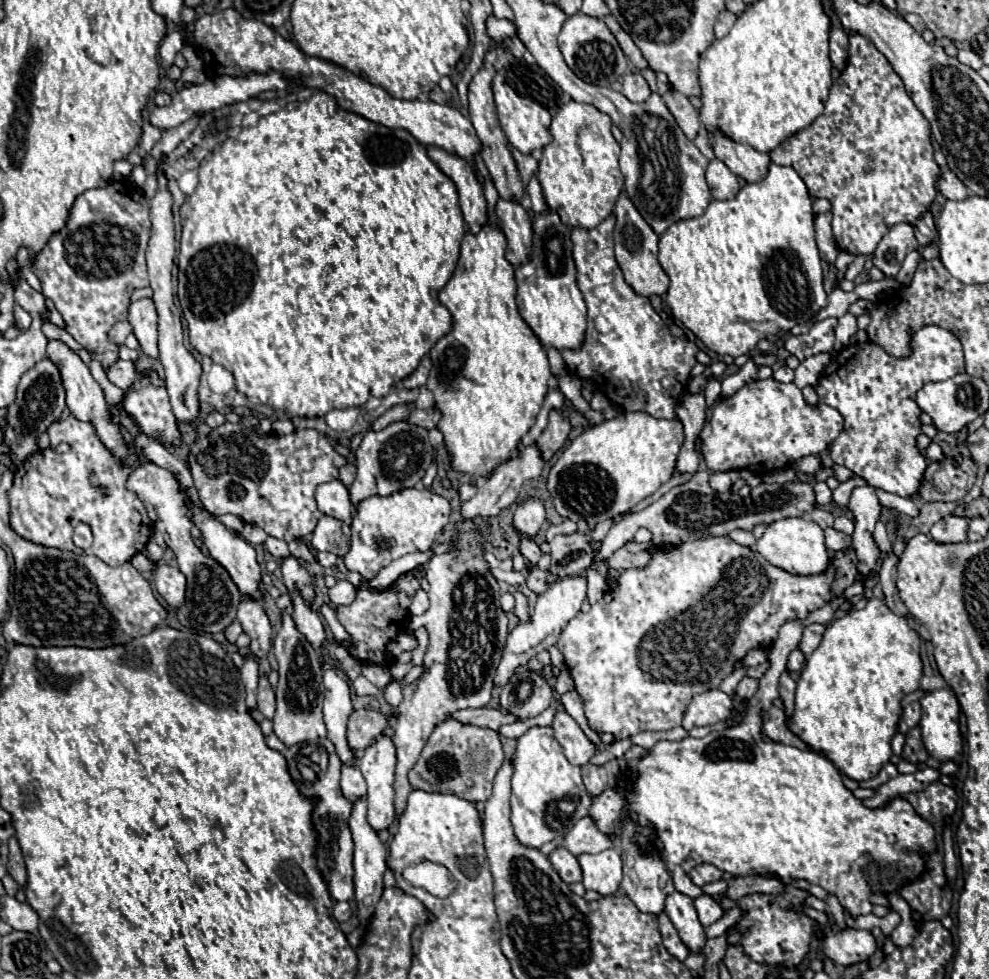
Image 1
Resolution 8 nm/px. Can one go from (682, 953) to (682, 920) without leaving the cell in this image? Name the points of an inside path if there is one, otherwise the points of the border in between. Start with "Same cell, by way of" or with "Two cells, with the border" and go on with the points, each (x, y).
Two cells, with the border (664, 911), (677, 929), (681, 940), (689, 948), (690, 953)

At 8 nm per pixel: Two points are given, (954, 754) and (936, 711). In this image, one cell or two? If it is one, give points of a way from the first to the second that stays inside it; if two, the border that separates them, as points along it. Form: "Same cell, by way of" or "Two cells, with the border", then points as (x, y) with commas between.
Same cell, by way of (944, 743), (937, 728)

